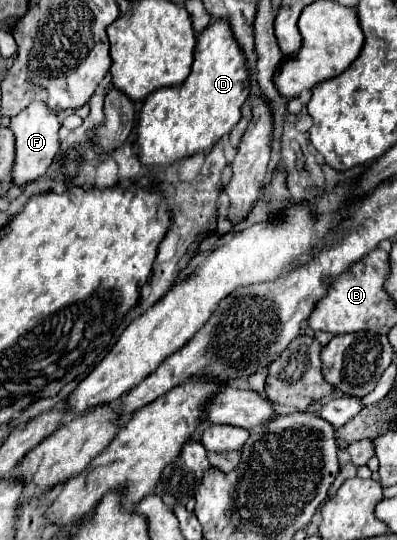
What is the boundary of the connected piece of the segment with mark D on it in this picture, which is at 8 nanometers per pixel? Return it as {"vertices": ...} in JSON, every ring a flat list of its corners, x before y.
{"vertices":[[214,19,198,35,194,65,188,79,178,87,156,89,144,99,138,121,138,151,146,165,172,163,212,147,240,121,240,107,250,93,246,55,232,35,228,19]]}

